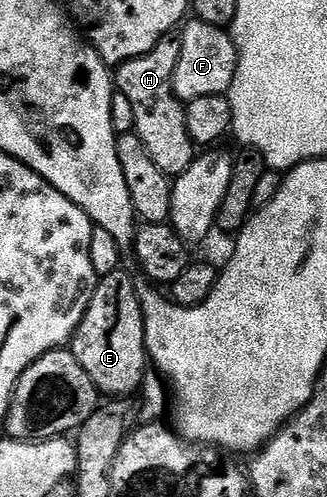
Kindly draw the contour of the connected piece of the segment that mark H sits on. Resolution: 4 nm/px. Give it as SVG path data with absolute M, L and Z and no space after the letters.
M173 33L161 38L152 52L136 56L136 60L128 60L116 70L117 93L128 96L128 101L132 103L133 133L144 140L144 148L148 148L148 156L152 156L156 168L172 180L183 174L196 157L194 141L192 136L188 136L186 107L175 96L172 84L179 56L180 38Z

